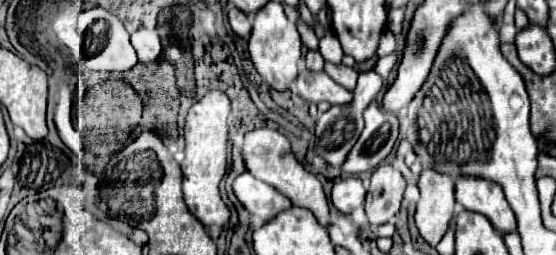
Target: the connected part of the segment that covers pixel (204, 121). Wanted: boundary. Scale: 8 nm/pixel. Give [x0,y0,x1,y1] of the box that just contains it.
[181,92,231,226]

